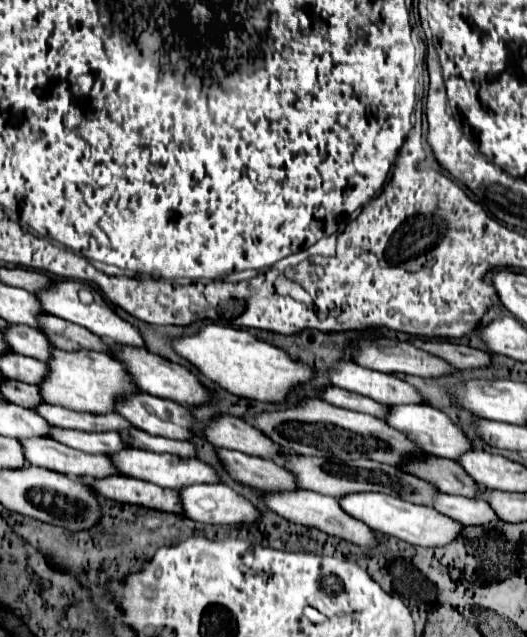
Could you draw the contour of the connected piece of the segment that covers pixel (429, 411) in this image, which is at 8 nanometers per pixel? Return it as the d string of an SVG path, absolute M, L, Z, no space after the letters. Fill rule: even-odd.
M403 404L403 406L391 406L391 414L387 418L383 418L389 426L405 432L419 448L423 448L425 452L431 452L433 456L443 456L443 458L451 458L451 460L459 460L459 456L463 456L463 452L473 450L473 442L471 438L467 438L467 434L463 432L463 428L453 422L445 412L427 406L427 404Z

